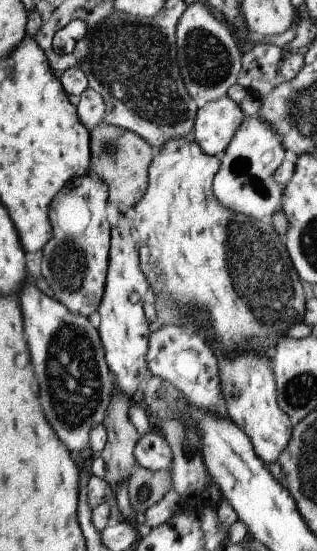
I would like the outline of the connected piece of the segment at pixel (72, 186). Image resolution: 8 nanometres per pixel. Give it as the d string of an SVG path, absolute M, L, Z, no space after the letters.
M88 171L83 176L71 178L49 204L51 238L42 248L41 277L47 281L49 288L53 290L55 299L64 304L73 314L81 314L85 318L89 318L89 314L98 310L105 290L112 230L107 220L108 203L107 184L99 176L94 181Z

